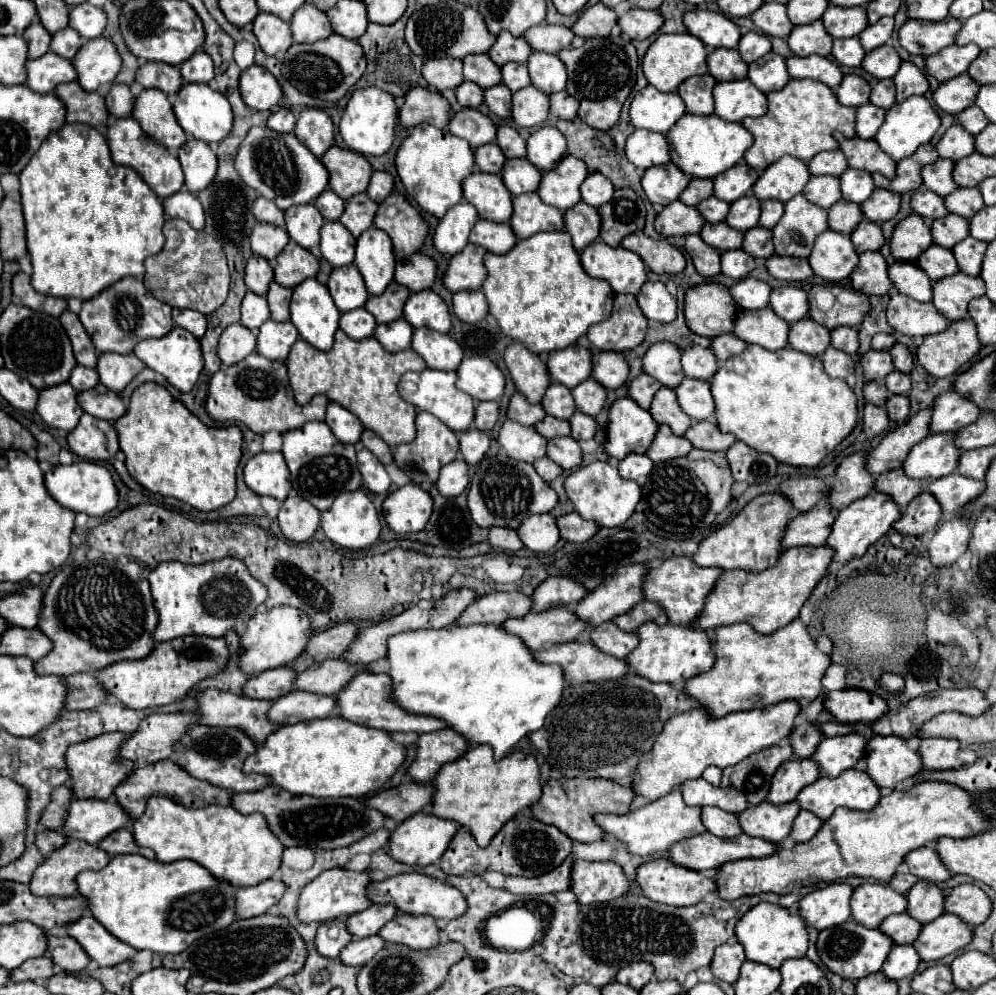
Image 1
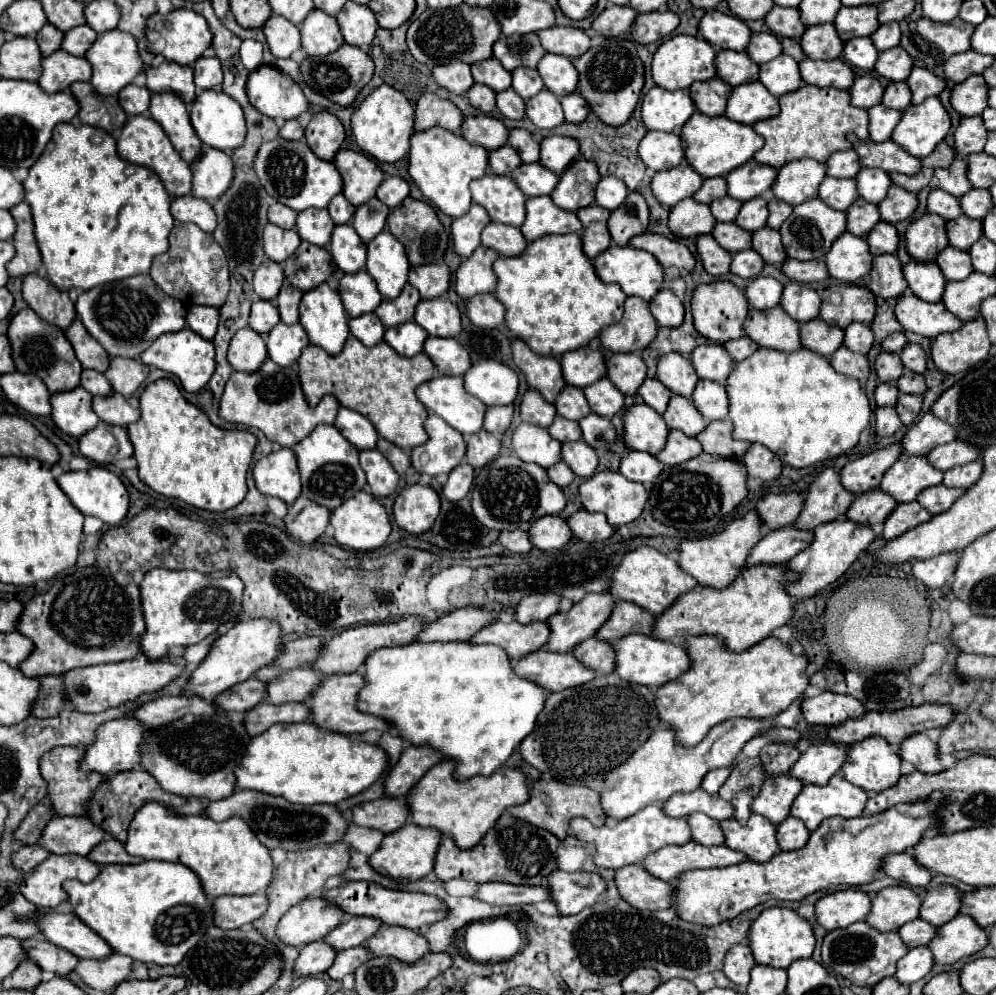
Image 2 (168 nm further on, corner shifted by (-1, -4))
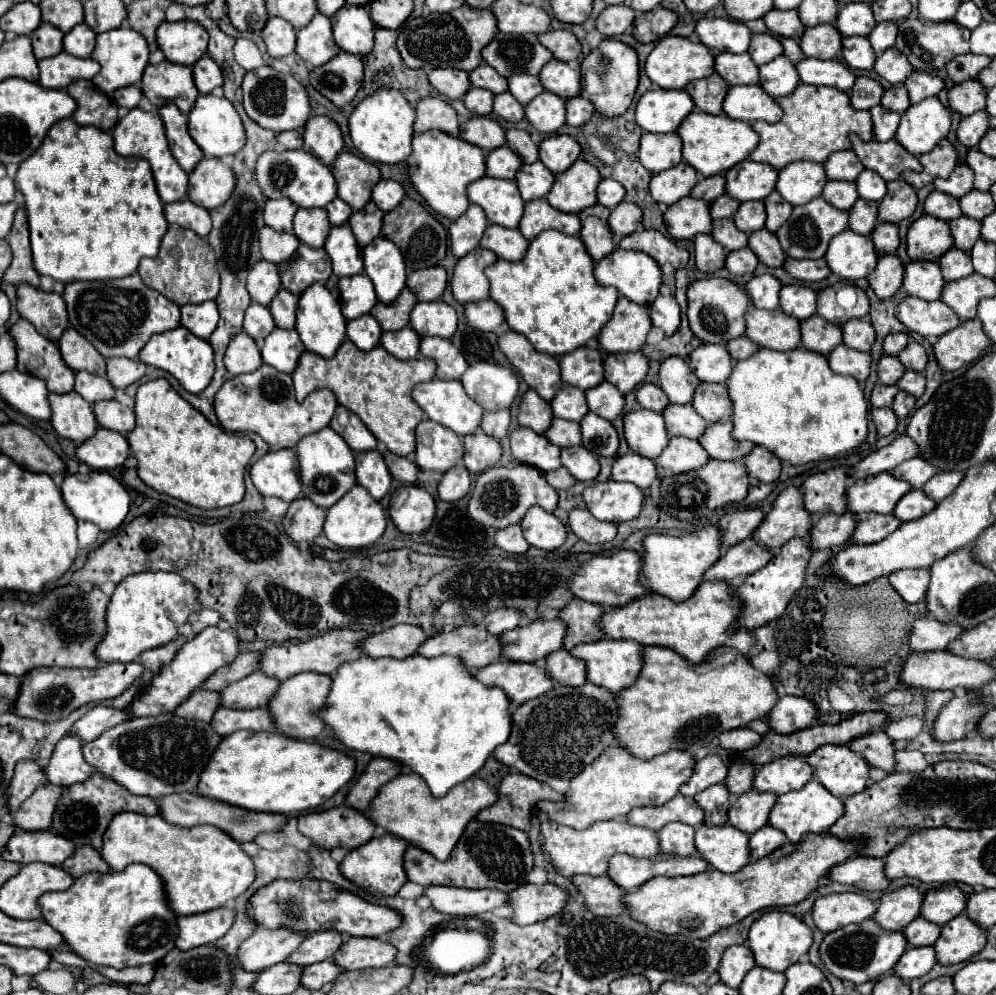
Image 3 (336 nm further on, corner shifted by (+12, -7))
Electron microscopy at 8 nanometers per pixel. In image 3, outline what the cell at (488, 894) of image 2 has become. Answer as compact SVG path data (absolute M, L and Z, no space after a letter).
M431 885L423 889L423 895L431 899L431 907L445 915L473 917L507 903L507 893L495 889L467 889L443 885Z

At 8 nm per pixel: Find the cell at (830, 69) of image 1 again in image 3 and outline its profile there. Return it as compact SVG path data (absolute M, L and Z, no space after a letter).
M803 59L797 65L801 83L809 83L809 85L829 85L829 87L837 87L841 91L851 91L853 83L855 83L855 75L851 73L851 69L847 65L843 65L841 61L821 61L821 59Z

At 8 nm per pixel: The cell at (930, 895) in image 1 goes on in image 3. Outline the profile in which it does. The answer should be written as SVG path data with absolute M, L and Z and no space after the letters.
M945 885L941 889L931 889L925 893L925 901L921 907L921 915L927 921L937 925L945 925L953 917L965 911L967 897L957 885Z

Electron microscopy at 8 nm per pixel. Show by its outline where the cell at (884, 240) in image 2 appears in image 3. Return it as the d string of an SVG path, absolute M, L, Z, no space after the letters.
M879 223L875 231L871 233L877 253L895 253L901 239L899 239L899 227L893 223Z

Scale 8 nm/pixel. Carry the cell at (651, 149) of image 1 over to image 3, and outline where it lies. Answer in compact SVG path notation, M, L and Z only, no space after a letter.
M643 133L639 159L645 169L659 167L659 171L671 169L683 159L683 141L677 133Z

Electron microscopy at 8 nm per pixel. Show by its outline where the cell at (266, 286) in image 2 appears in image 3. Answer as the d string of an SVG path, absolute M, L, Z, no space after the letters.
M269 261L255 263L247 277L247 291L251 299L273 299L279 289L279 267Z

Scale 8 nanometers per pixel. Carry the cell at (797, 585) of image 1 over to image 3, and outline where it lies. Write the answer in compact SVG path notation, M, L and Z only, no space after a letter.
M703 581L683 603L673 603L659 593L647 593L619 609L607 609L597 625L609 639L633 639L643 647L661 645L673 649L691 663L701 663L709 651L723 645L733 635L733 621L739 611L741 605L733 597L729 585L723 581Z

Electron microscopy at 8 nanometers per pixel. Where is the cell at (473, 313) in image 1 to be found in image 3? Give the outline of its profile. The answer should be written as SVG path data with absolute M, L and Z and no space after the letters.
M483 299L465 305L467 323L479 331L495 331L499 325L505 323L505 313L499 303L493 299Z

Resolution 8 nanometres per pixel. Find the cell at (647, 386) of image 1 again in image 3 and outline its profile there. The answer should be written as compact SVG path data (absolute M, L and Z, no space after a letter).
M643 383L637 391L637 401L643 409L651 409L655 413L663 413L663 409L669 405L667 395L655 383Z

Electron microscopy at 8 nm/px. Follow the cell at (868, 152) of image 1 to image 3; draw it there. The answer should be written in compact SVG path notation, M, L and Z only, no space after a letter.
M851 135L851 143L853 143L853 151L859 155L861 163L867 169L875 169L885 181L893 181L897 179L903 171L911 169L911 171L921 171L919 159L911 153L907 153L907 149L903 149L899 145L899 141L863 141L861 137Z

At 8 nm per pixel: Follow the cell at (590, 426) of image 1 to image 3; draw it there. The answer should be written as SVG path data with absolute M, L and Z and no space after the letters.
M587 413L583 417L581 433L583 433L583 447L593 451L595 455L613 457L619 449L619 433L615 431L613 423L595 413Z

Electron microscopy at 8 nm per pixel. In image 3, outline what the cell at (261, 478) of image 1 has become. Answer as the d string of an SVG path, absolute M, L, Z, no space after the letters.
M273 449L257 459L251 467L251 479L265 497L271 495L291 503L301 495L299 461L293 449Z

